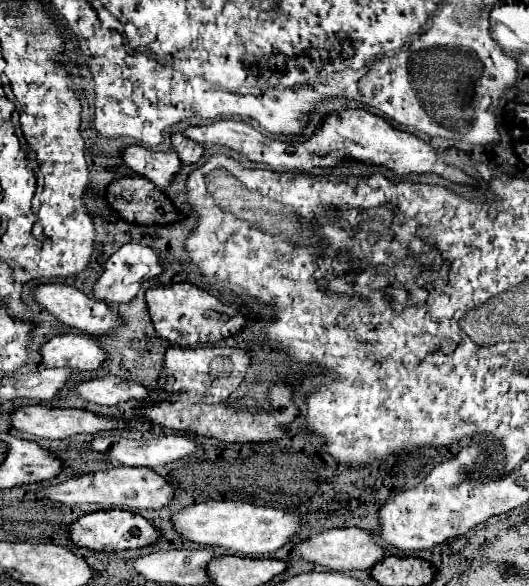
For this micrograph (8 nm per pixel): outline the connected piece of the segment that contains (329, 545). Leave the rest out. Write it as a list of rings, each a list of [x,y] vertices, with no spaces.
[[[334,528],[328,532],[318,534],[316,538],[310,538],[306,542],[298,542],[294,546],[294,552],[300,554],[304,560],[320,564],[330,570],[372,570],[374,564],[378,564],[386,556],[386,548],[374,542],[372,532],[364,528]]]

